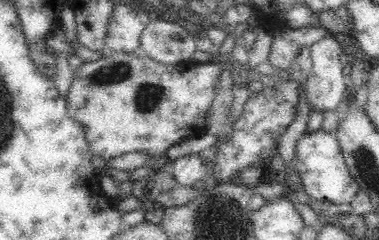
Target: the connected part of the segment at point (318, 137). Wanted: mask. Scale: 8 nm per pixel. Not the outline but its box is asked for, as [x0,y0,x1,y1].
[291,128,359,204]

